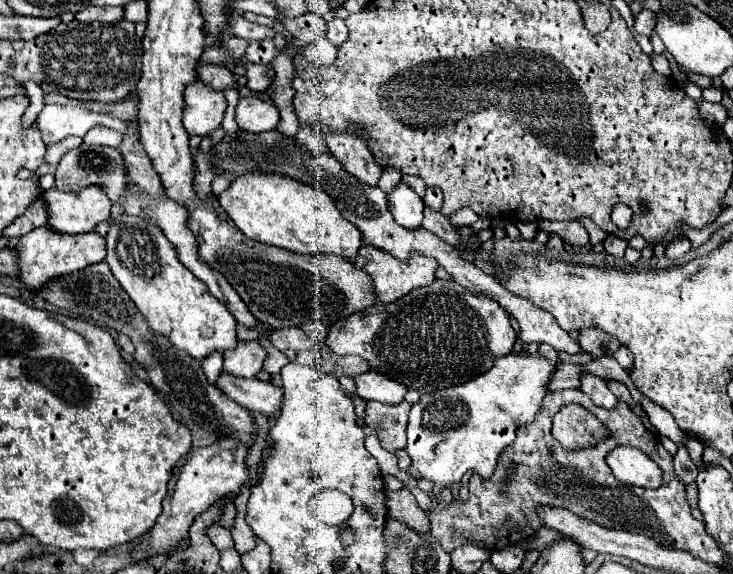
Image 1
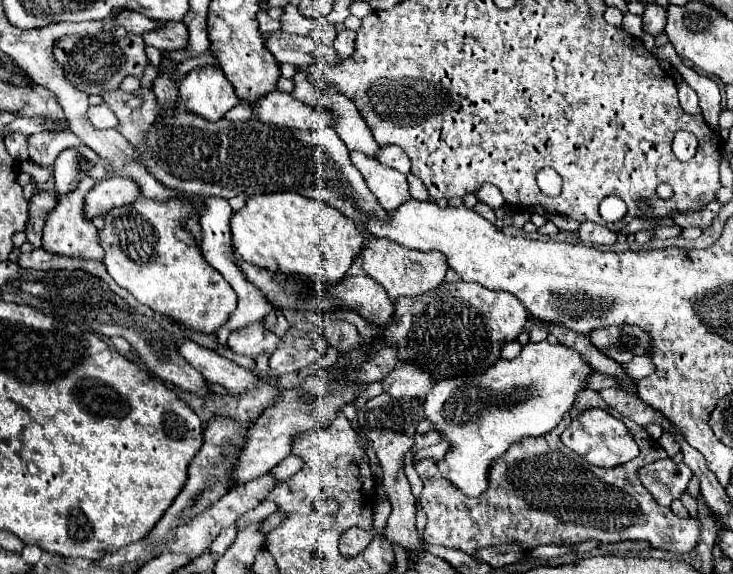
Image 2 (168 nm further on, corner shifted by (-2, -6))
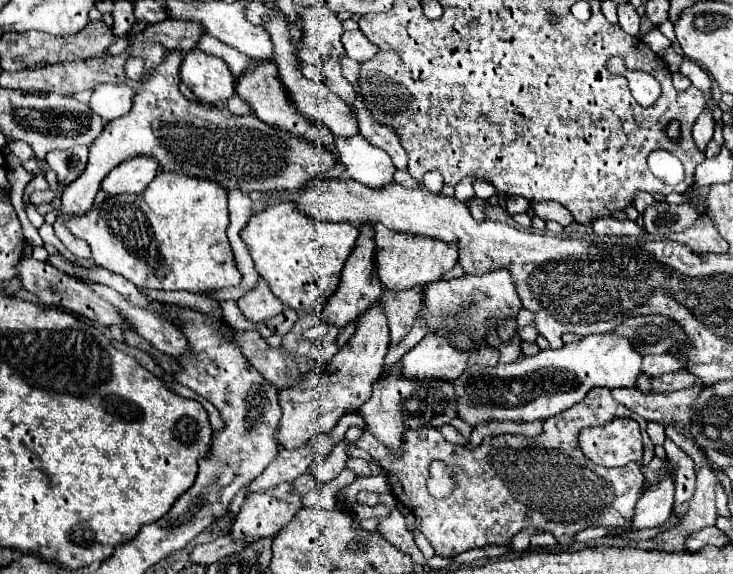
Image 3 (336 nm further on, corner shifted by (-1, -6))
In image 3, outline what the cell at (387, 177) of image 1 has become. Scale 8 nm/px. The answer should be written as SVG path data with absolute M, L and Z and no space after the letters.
M358 98L358 100L354 102L354 108L356 108L356 112L358 112L360 134L362 134L368 142L372 142L372 146L378 146L378 148L386 150L386 152L390 154L394 166L396 166L398 170L404 170L404 168L406 168L406 162L408 162L408 156L406 156L406 152L404 152L398 136L394 134L394 130L388 128L388 126L378 124L378 122L374 122L374 120L370 118L370 110L368 110L368 106L366 106L366 102L364 102L362 98Z

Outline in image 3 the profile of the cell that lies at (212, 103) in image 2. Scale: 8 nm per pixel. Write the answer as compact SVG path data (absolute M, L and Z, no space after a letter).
M190 50L180 66L180 80L192 90L198 102L220 106L234 96L234 76L226 62L200 50Z

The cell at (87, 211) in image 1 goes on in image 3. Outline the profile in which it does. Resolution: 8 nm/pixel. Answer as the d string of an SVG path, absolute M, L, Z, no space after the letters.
M150 156L144 158L132 158L128 162L122 162L116 166L104 180L102 190L106 196L118 196L118 194L142 194L152 182L152 178L158 174L158 162Z

